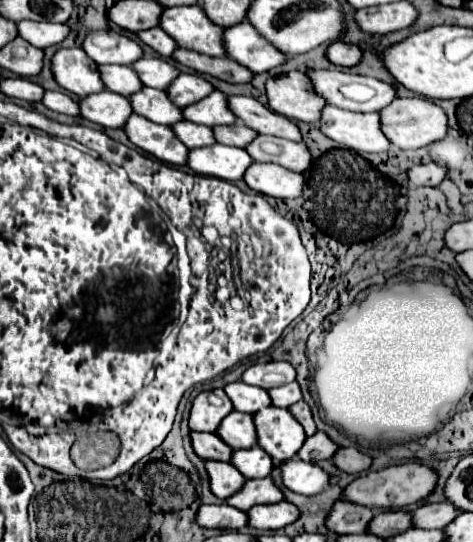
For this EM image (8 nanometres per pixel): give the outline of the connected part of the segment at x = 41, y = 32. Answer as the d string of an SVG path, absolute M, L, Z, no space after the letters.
M23 20L17 24L17 28L19 28L19 36L37 48L49 48L53 44L61 44L69 36L69 26L55 22Z

